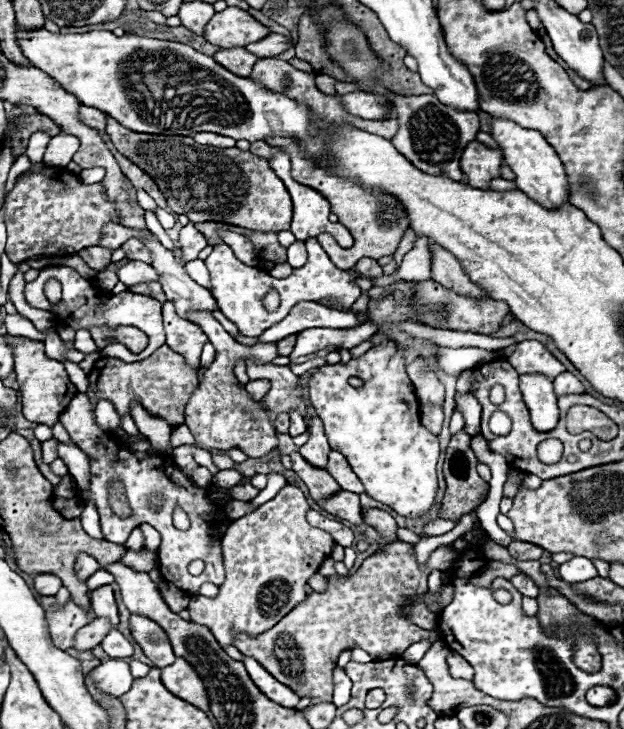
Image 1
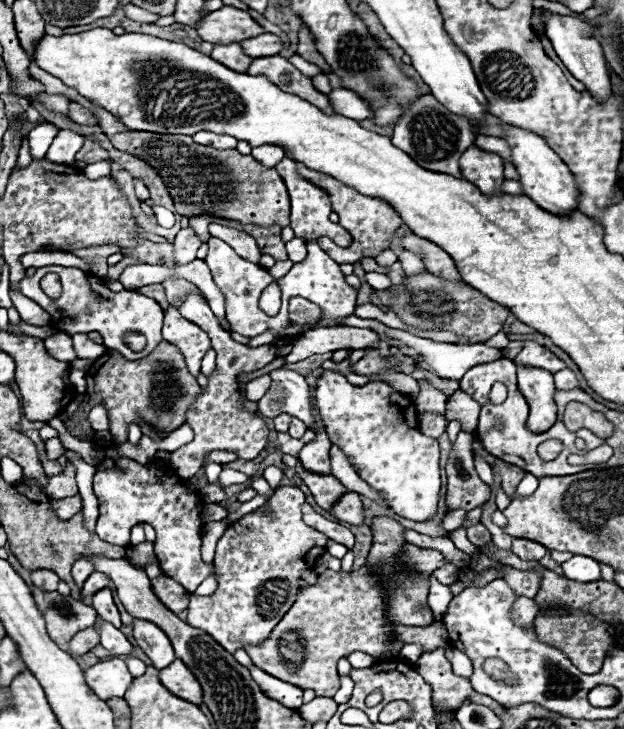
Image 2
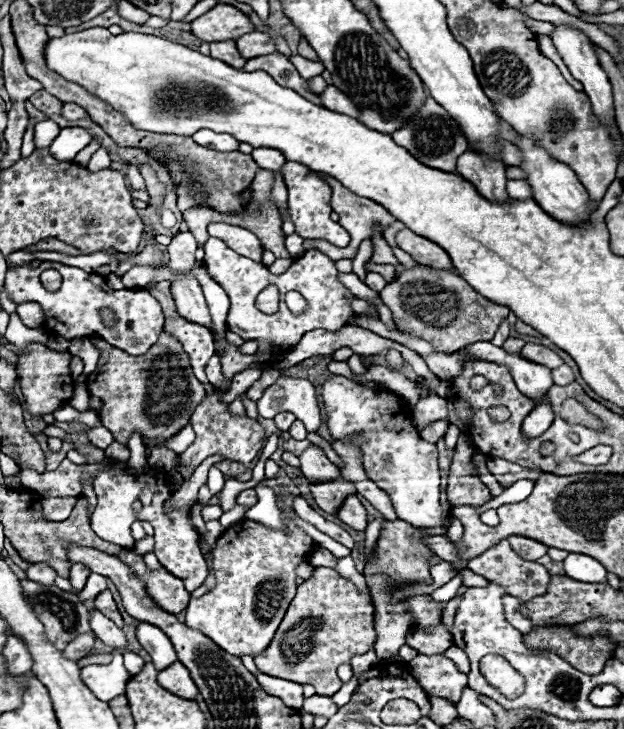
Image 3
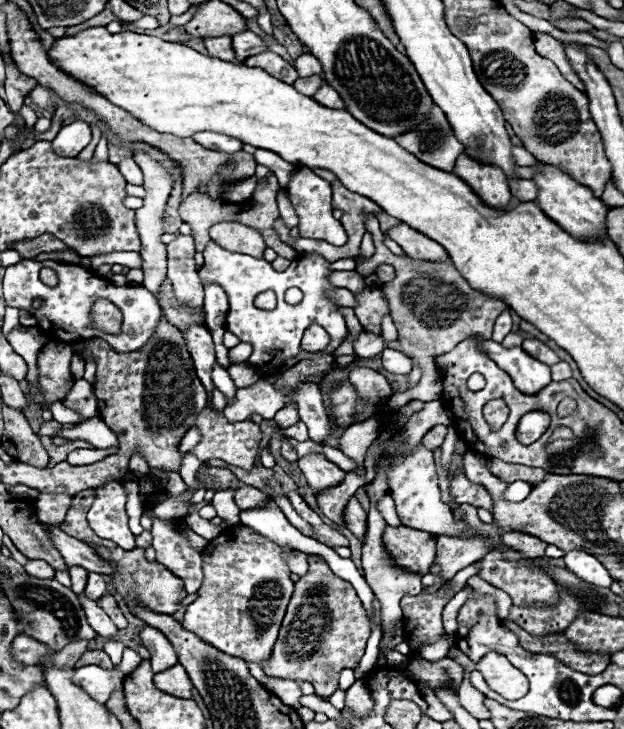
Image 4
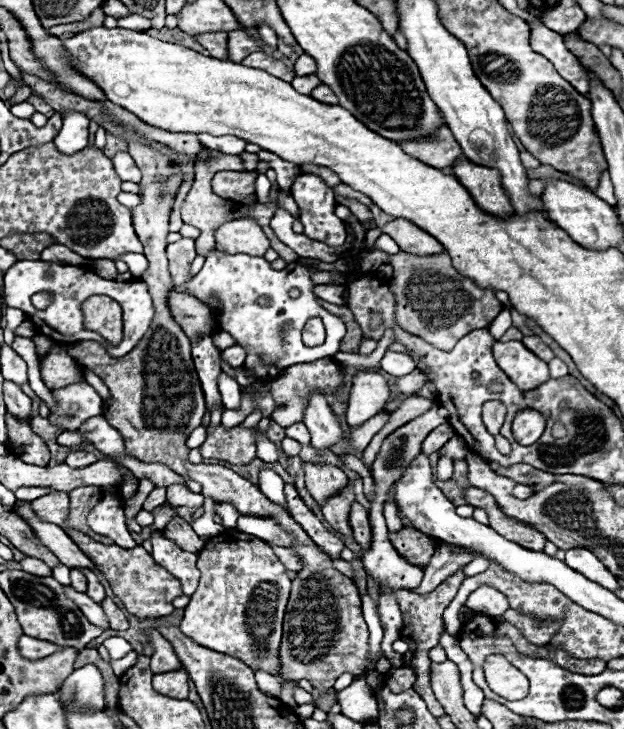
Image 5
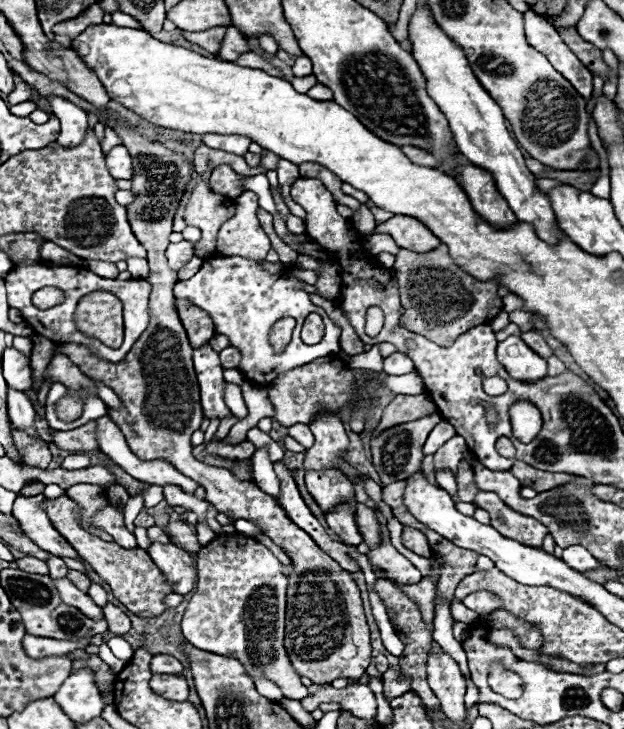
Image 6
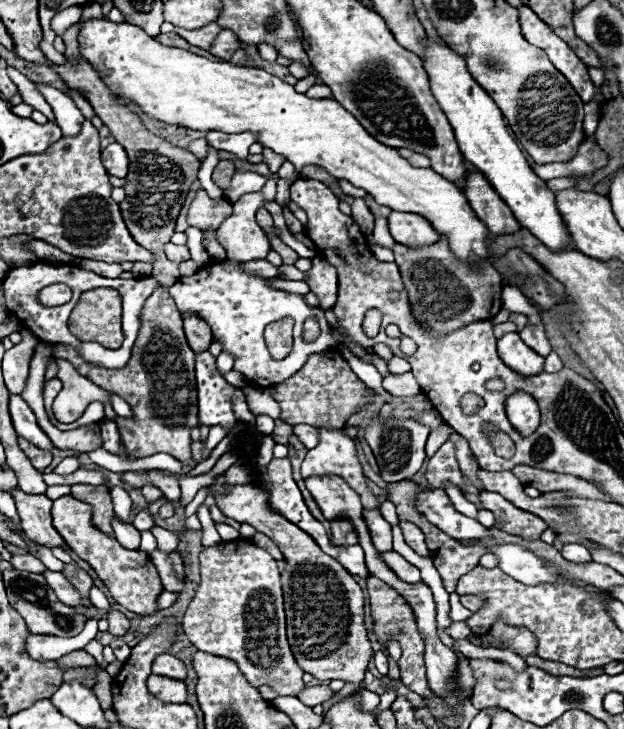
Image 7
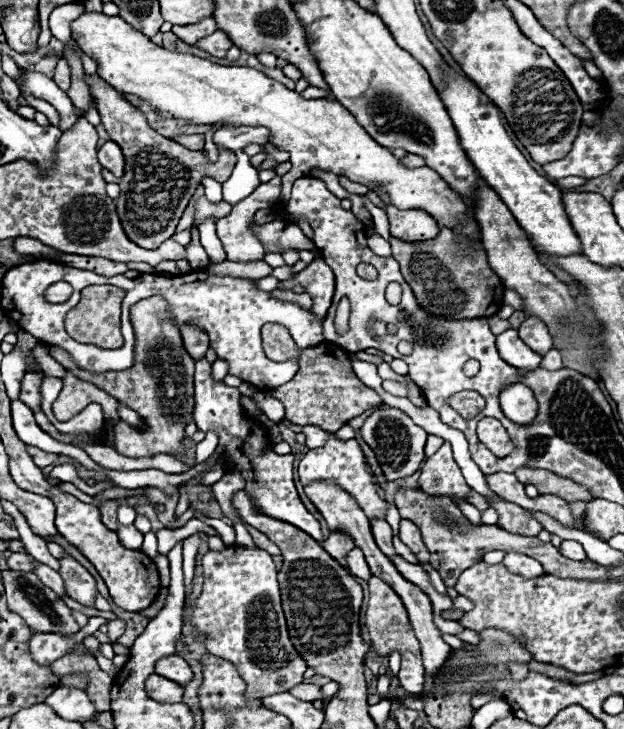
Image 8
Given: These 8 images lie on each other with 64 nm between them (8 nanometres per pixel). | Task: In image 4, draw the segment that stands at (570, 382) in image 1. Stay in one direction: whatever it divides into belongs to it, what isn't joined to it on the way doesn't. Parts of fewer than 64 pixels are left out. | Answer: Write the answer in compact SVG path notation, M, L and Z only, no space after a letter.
M558 362L558 364L552 366L552 380L564 382L568 378L572 378L572 370L570 370L570 366L566 362Z

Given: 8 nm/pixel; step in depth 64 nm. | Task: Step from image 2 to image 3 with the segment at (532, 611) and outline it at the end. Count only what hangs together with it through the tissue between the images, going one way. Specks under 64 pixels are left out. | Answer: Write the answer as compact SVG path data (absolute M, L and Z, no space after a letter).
M504 596L504 612L506 612L506 618L512 626L516 626L522 634L528 634L532 632L532 624L528 622L528 618L524 618L524 614L520 614L520 606L524 606L526 602L514 598L514 596Z

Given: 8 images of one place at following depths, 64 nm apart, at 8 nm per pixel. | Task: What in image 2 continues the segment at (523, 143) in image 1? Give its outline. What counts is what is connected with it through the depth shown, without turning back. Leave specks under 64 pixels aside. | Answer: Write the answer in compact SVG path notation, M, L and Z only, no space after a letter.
M504 124L504 140L512 150L512 164L520 174L520 184L524 194L530 196L538 206L554 214L570 214L578 208L578 188L568 166L558 158L558 154L544 142L544 138L534 132L520 130L512 124Z

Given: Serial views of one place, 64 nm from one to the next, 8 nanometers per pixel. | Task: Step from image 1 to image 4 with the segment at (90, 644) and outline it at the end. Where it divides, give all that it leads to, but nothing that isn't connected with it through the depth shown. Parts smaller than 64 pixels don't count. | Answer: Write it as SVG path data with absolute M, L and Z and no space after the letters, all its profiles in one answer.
M78 640L78 642L72 642L72 644L68 644L68 646L64 646L60 652L56 652L54 654L54 664L56 666L68 666L68 668L72 668L76 662L78 662L78 658L84 654L88 650L88 640Z

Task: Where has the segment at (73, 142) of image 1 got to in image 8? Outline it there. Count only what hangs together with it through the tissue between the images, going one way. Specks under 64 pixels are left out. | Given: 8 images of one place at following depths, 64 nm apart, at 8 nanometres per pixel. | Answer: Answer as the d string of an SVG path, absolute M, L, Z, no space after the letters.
M26 72L26 80L20 86L20 90L24 94L32 94L36 98L50 102L56 108L56 112L60 114L60 130L70 130L76 124L76 120L80 118L72 100L68 98L68 94L64 90L60 90L54 80L46 78L40 72Z

